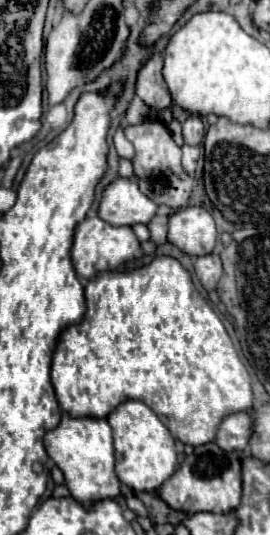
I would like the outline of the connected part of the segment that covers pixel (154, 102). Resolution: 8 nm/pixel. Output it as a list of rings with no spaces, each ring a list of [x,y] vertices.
[[[152,56],[138,72],[136,82],[136,96],[142,98],[142,102],[150,108],[150,120],[158,118],[158,112],[164,108],[170,108],[172,98],[168,92],[168,86],[162,78],[162,56]]]

